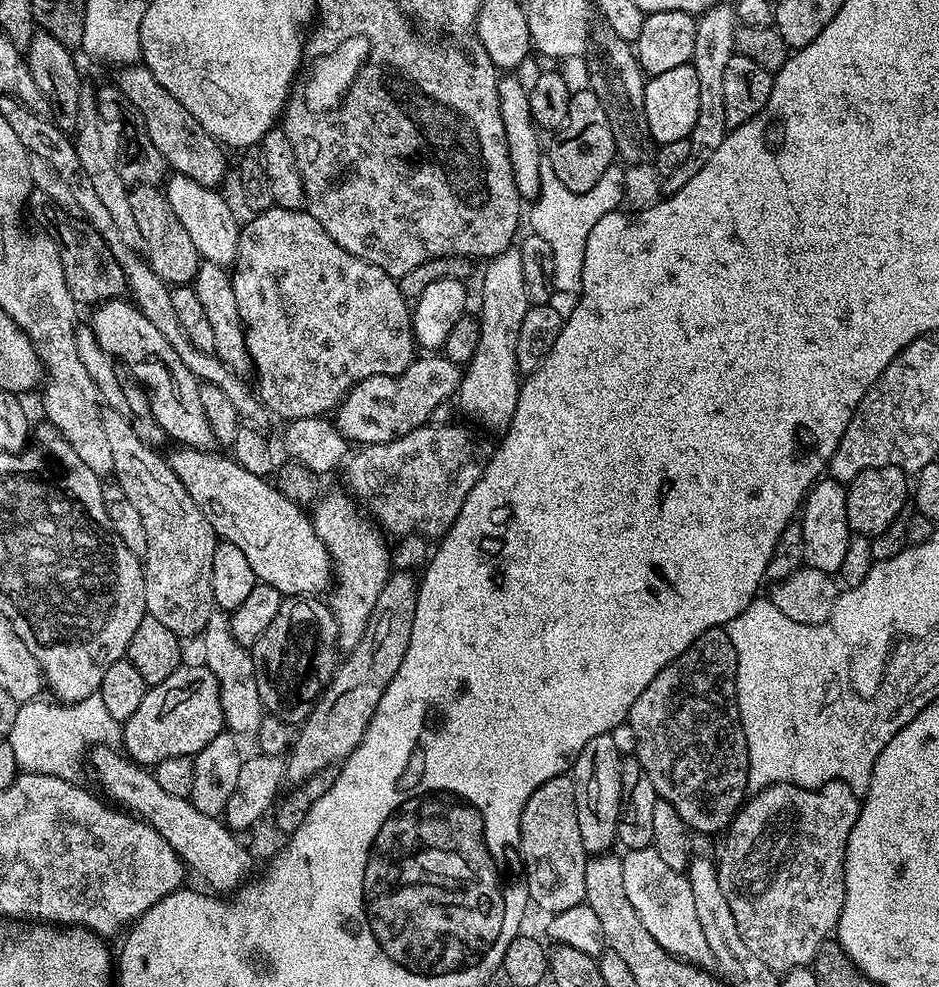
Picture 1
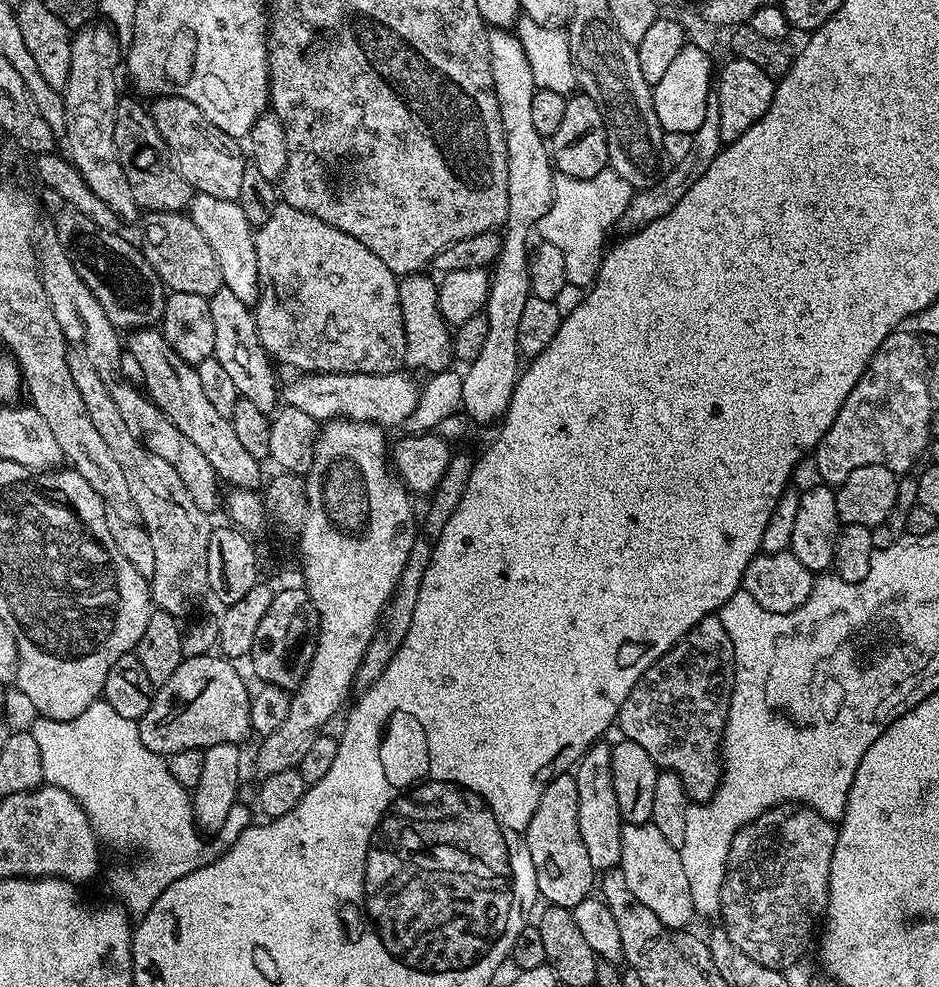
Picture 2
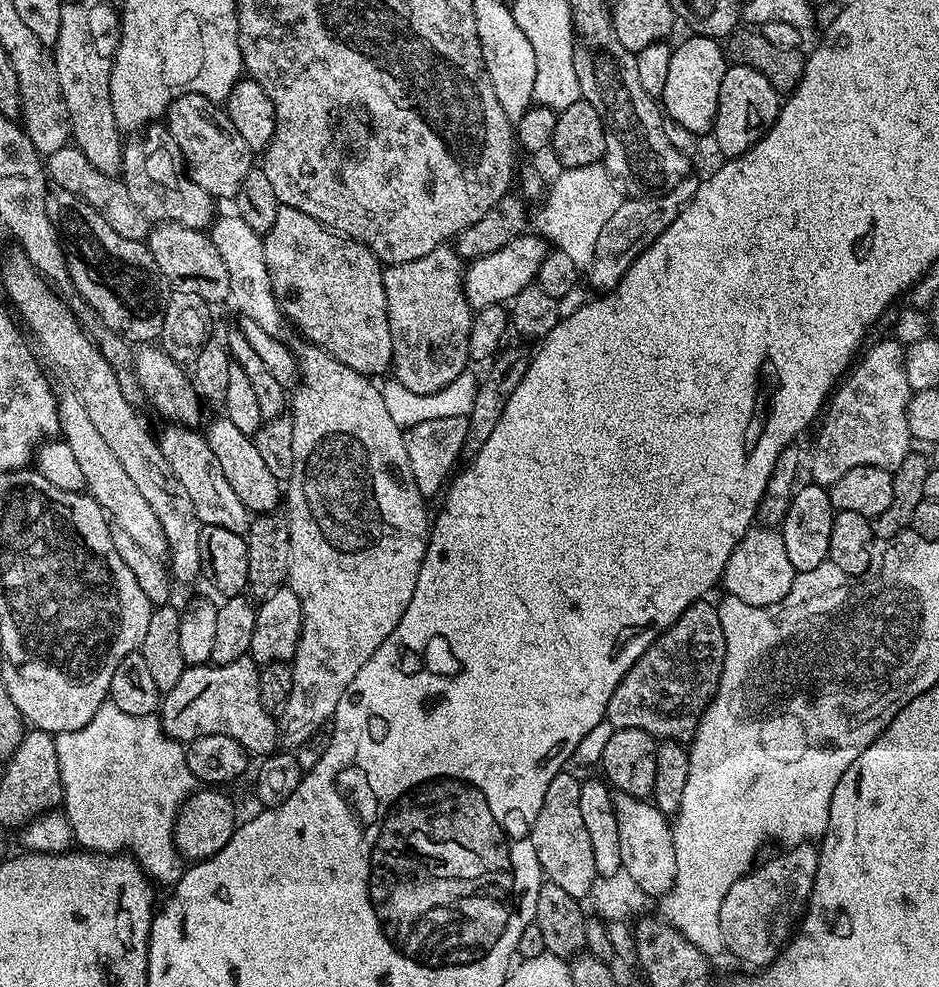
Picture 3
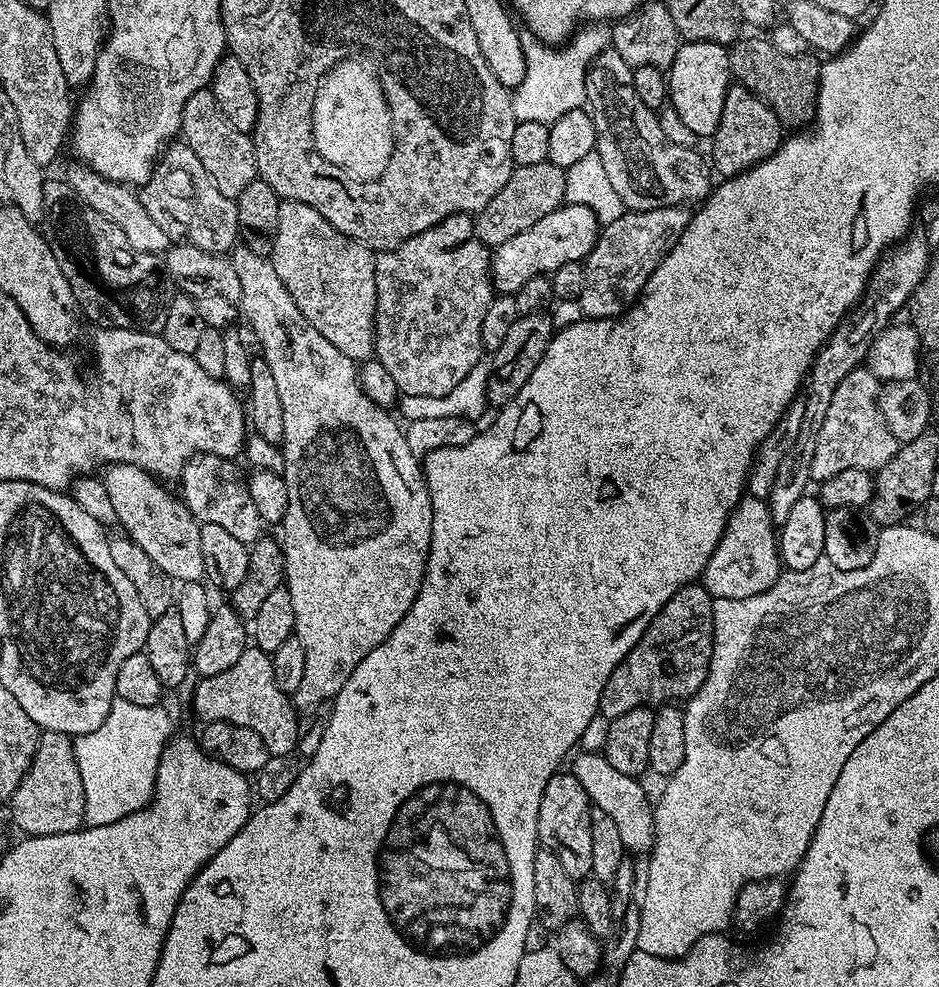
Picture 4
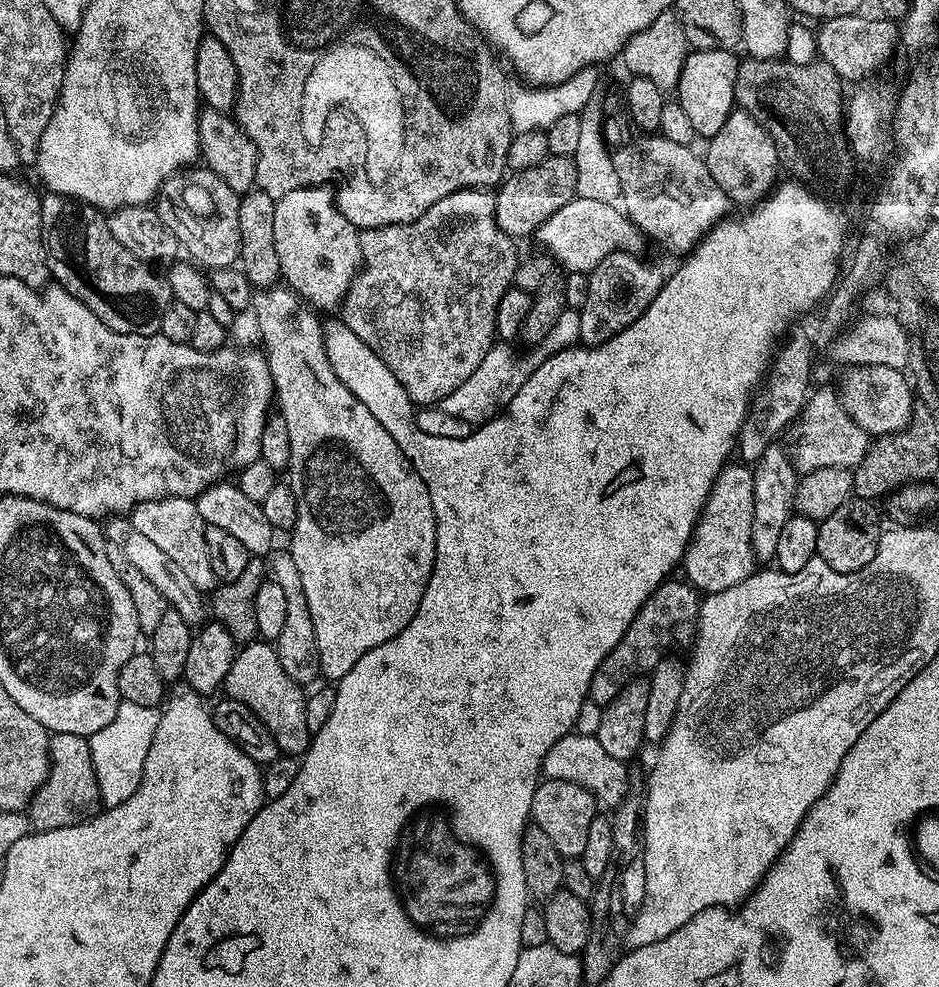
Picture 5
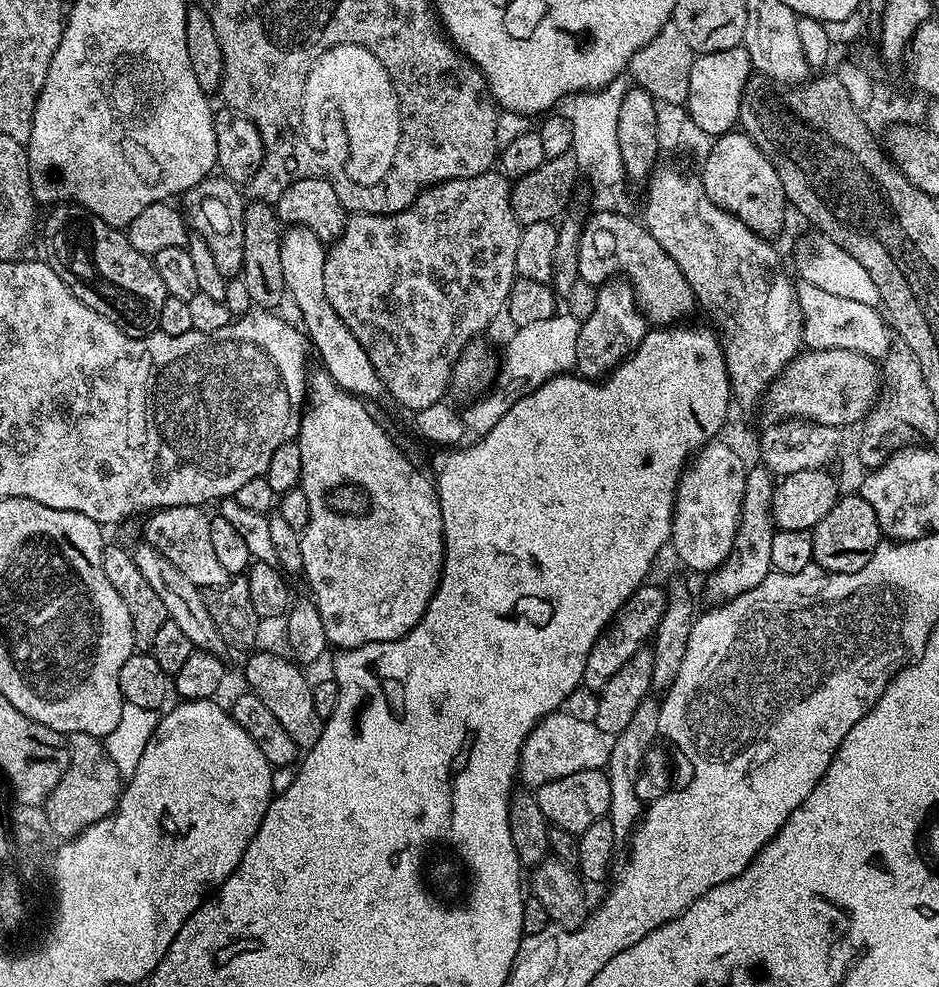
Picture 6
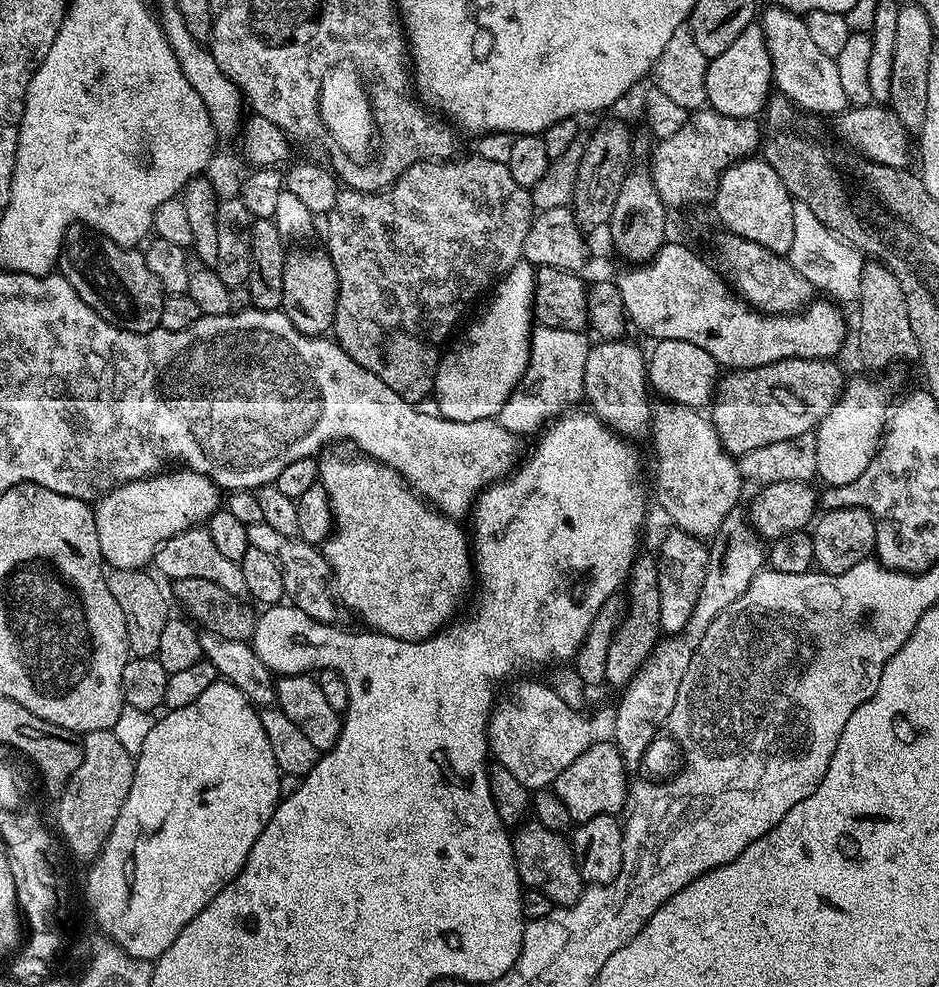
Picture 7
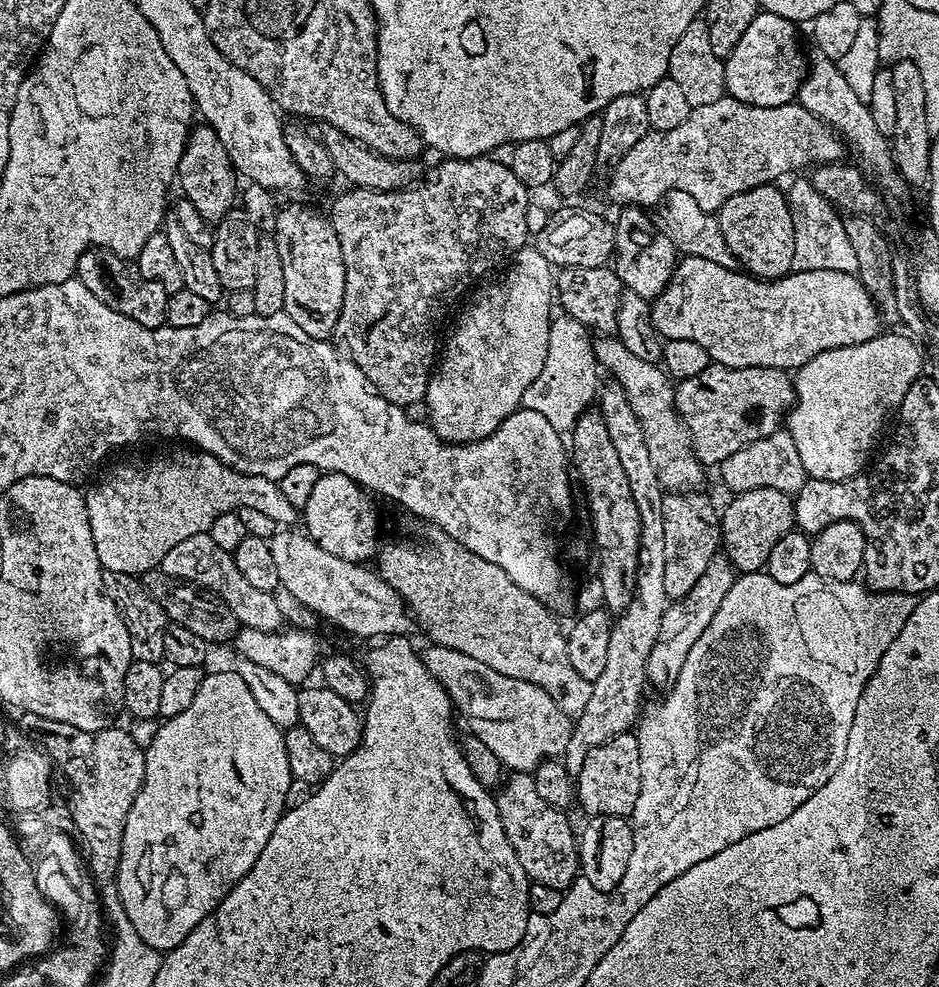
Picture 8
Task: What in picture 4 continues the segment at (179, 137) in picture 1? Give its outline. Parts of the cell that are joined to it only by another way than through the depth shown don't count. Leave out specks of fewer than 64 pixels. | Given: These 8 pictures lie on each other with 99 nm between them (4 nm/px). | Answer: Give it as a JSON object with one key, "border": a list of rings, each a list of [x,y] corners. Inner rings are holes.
{"border":[[[211,87],[198,90],[186,98],[186,106],[182,110],[182,122],[180,123],[180,136],[183,143],[194,150],[198,162],[206,166],[206,174],[214,178],[214,186],[226,194],[226,198],[235,200],[250,186],[250,182],[258,179],[256,171],[256,155],[254,154],[254,142],[251,135],[236,129],[222,114],[222,106],[218,106],[218,98],[214,98]]]}

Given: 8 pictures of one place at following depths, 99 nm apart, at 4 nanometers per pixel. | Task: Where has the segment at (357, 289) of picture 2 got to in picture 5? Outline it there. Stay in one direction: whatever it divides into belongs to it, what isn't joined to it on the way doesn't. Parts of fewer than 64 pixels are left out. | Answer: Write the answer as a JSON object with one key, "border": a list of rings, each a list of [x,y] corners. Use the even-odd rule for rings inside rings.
{"border":[[[317,186],[314,188],[299,188],[298,190],[290,190],[290,194],[282,194],[282,198],[278,198],[274,206],[274,251],[278,254],[278,266],[283,283],[291,288],[305,305],[311,306],[313,309],[319,310],[321,313],[332,312],[341,307],[344,303],[344,296],[350,290],[353,278],[362,267],[362,250],[360,246],[360,232],[352,223],[350,223],[344,215],[338,210],[334,199],[334,192],[331,187]]]}

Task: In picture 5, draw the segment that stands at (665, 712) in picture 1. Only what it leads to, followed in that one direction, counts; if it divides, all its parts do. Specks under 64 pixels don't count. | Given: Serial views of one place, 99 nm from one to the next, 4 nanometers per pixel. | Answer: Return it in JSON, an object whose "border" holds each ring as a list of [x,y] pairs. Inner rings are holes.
{"border":[[[669,578],[653,590],[650,598],[646,598],[646,602],[638,610],[634,622],[630,622],[626,634],[622,634],[618,646],[614,646],[614,650],[610,650],[610,654],[606,654],[606,658],[598,666],[598,670],[590,682],[588,700],[591,703],[594,702],[597,706],[609,704],[614,698],[618,698],[618,694],[631,680],[644,678],[652,673],[658,666],[658,662],[662,662],[669,655],[668,648],[685,647],[684,649],[687,649],[693,643],[696,634],[696,619],[700,613],[702,596],[691,584],[685,582],[683,579],[680,579],[681,581],[676,579]]]}

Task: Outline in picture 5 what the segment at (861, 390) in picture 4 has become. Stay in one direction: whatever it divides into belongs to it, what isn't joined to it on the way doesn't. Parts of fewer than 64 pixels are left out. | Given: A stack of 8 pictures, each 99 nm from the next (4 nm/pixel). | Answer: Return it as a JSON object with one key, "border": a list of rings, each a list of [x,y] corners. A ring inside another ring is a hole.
{"border":[[[818,388],[809,395],[808,403],[800,411],[798,417],[800,433],[796,436],[796,445],[791,445],[790,448],[790,455],[796,464],[797,473],[822,470],[826,466],[855,469],[868,453],[869,434],[866,430],[862,430],[862,426],[858,426],[858,422],[850,418],[850,414],[846,414],[837,389],[835,392],[832,388]]]}

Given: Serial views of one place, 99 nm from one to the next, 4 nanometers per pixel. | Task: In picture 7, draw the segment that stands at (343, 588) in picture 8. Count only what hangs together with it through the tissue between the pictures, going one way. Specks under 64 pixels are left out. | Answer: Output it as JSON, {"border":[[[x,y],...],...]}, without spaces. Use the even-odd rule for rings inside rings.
{"border":[[[265,523],[248,525],[248,542],[251,547],[263,550],[264,553],[270,554],[270,558],[279,562],[284,590],[291,603],[321,624],[331,624],[337,619],[335,616],[338,600],[334,595],[333,581],[330,579],[328,559],[317,545],[282,534],[274,530],[274,526]]]}

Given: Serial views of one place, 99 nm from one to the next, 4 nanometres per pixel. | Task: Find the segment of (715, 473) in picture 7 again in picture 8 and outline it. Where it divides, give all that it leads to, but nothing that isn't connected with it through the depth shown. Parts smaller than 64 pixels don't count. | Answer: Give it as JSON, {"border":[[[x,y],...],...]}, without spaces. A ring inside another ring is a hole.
{"border":[[[604,334],[595,341],[596,363],[606,373],[609,372],[611,379],[622,386],[626,398],[630,402],[630,410],[638,418],[638,426],[642,426],[642,434],[646,434],[646,446],[650,450],[650,458],[654,471],[658,474],[658,482],[668,492],[686,492],[696,490],[701,487],[704,480],[705,465],[694,454],[692,449],[692,439],[688,436],[688,431],[684,428],[684,421],[676,413],[676,389],[673,377],[669,376],[663,367],[646,362],[642,358],[637,358],[626,350],[626,346],[615,335]]]}

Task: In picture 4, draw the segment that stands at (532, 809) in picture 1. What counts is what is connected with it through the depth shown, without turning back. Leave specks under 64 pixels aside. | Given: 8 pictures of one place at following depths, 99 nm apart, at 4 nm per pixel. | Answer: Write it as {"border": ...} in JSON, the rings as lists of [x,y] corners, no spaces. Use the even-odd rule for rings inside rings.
{"border":[[[570,770],[555,772],[546,782],[546,790],[542,790],[542,806],[538,806],[538,830],[536,831],[539,843],[547,851],[562,862],[566,874],[579,882],[587,877],[592,870],[590,862],[590,818],[592,817],[592,802],[586,790],[582,790],[582,782],[574,778]]]}

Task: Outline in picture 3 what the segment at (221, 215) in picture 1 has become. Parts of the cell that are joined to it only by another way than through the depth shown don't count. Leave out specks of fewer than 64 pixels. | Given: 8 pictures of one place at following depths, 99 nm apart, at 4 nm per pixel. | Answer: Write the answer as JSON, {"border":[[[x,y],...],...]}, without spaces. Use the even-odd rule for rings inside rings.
{"border":[[[239,214],[232,216],[217,215],[210,225],[210,235],[214,246],[218,246],[218,254],[226,266],[226,274],[230,274],[230,294],[228,300],[237,308],[240,316],[250,318],[250,322],[258,322],[266,334],[277,338],[283,337],[286,321],[276,301],[274,290],[268,281],[266,270],[266,254],[264,253],[264,237],[259,232],[250,230],[246,222],[242,222]]]}

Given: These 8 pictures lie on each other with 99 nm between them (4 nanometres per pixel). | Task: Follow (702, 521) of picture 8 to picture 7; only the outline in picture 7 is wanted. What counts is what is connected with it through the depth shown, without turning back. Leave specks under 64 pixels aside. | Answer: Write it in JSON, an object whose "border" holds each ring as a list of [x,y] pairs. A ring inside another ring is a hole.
{"border":[[[672,530],[661,542],[656,569],[660,627],[665,633],[678,633],[686,626],[686,622],[690,622],[690,614],[694,614],[694,606],[698,603],[698,593],[702,591],[702,581],[706,579],[708,549],[709,545],[701,537],[679,530]]]}

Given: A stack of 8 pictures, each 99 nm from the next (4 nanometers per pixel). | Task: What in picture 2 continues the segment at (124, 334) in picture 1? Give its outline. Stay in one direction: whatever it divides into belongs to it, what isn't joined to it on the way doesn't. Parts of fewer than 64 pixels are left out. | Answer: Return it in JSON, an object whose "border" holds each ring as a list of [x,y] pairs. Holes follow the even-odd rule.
{"border":[[[141,328],[129,336],[132,337],[126,340],[126,352],[129,357],[132,355],[133,362],[140,367],[140,376],[144,379],[142,388],[148,399],[160,408],[174,426],[178,426],[178,430],[182,430],[182,434],[186,434],[186,438],[190,438],[190,442],[194,442],[194,446],[198,446],[198,450],[202,450],[206,462],[210,462],[217,477],[229,489],[259,489],[262,484],[261,461],[241,445],[229,417],[218,414],[218,410],[214,410],[214,405],[206,399],[195,367],[170,350],[164,333],[159,330]]]}

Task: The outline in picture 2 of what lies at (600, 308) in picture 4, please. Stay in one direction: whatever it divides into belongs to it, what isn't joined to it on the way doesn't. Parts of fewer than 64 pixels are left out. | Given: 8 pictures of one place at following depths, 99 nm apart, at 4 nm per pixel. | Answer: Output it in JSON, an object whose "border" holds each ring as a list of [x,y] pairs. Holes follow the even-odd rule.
{"border":[[[713,94],[708,99],[706,106],[706,122],[702,122],[702,126],[698,126],[698,130],[692,133],[690,154],[686,154],[686,158],[682,158],[682,162],[672,164],[664,173],[663,180],[649,188],[639,189],[633,195],[630,206],[626,206],[620,219],[619,231],[622,230],[621,233],[624,234],[634,233],[640,228],[645,228],[650,222],[670,214],[670,210],[674,210],[674,206],[678,206],[682,194],[686,194],[686,190],[690,190],[690,186],[694,186],[694,182],[698,182],[698,178],[702,178],[702,174],[706,174],[706,170],[710,170],[710,162],[714,162],[714,158],[720,153],[724,143],[722,130],[718,126],[718,98]]]}

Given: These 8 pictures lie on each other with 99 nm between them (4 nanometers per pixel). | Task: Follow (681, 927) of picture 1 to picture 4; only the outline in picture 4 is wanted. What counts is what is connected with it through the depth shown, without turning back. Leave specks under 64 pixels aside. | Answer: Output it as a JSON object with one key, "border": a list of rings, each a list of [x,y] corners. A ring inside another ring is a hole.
{"border":[[[599,751],[584,752],[581,756],[573,755],[570,760],[570,771],[578,782],[582,782],[582,790],[586,790],[593,808],[603,810],[616,825],[618,834],[622,834],[622,842],[629,853],[651,853],[654,842],[654,808],[648,804],[648,796],[644,793],[641,781],[630,774],[622,774],[622,770],[614,770],[610,762]]]}

